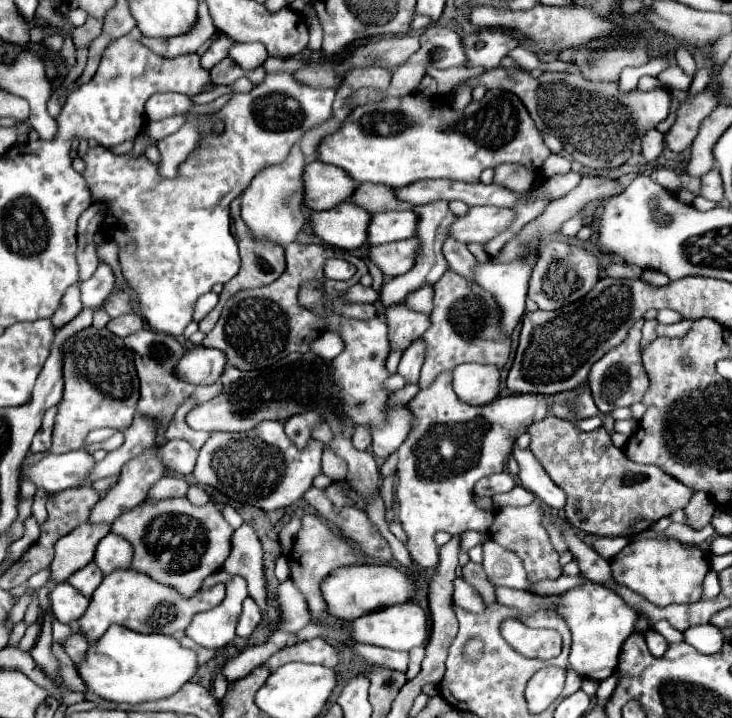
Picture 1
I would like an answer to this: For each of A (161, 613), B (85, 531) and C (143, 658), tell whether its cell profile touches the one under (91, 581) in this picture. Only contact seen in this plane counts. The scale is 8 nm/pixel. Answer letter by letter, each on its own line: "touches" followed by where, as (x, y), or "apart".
A: touches (97, 587)
B: touches (79, 569)
C: apart

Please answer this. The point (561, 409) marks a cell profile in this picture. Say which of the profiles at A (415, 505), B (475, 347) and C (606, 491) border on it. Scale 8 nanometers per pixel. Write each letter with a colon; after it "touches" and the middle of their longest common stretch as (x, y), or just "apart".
A: touches (549, 406)
B: apart
C: touches (562, 418)

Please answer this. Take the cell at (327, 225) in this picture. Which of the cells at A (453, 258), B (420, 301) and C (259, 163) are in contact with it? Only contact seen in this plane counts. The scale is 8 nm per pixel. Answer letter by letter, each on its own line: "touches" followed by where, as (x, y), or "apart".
A: apart
B: apart
C: apart

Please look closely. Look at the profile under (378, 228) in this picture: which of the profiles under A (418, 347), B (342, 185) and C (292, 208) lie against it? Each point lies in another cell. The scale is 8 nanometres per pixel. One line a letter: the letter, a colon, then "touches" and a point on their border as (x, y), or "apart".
A: apart
B: apart
C: apart

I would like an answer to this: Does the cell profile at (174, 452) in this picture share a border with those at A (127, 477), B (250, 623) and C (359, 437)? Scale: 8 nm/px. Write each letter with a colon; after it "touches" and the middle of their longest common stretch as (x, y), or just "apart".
A: touches (160, 460)
B: apart
C: apart

